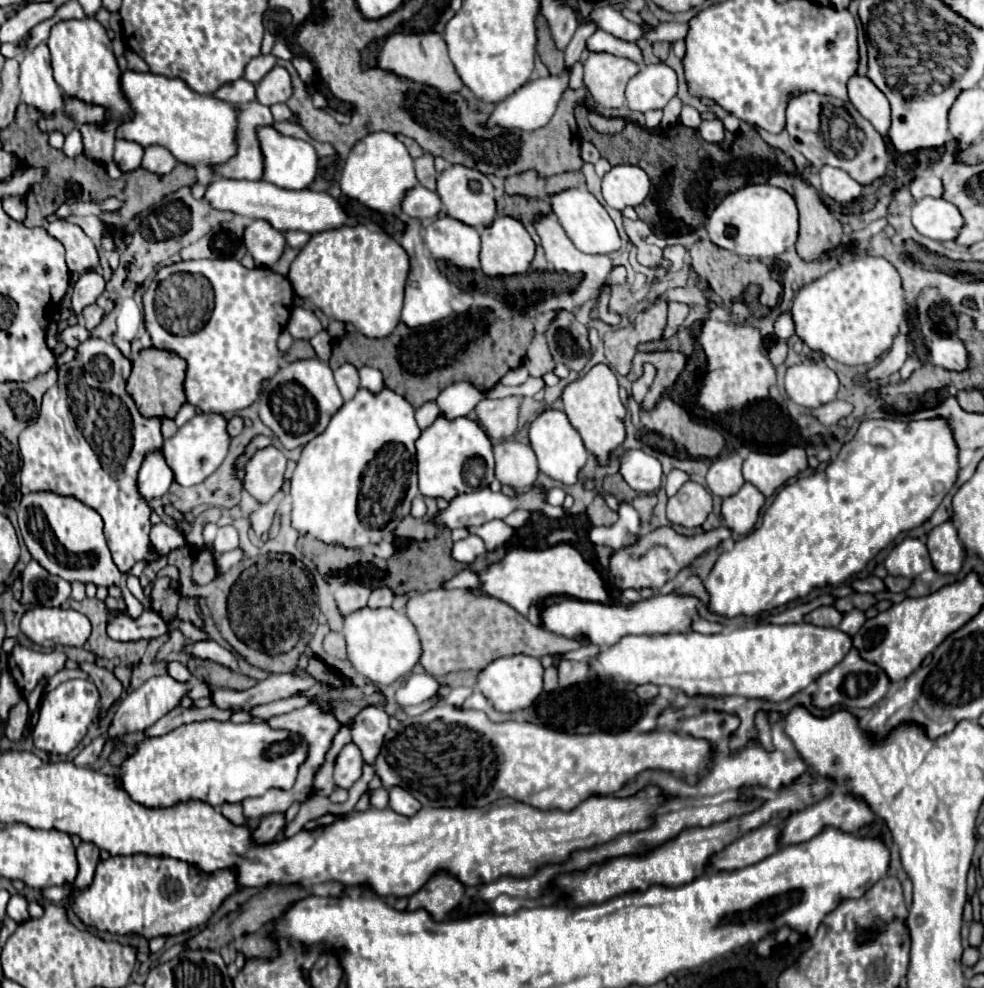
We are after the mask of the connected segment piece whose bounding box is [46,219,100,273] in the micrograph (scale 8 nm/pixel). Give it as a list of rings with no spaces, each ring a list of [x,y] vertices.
[[[54,219],[46,225],[46,231],[50,237],[58,239],[64,245],[70,271],[82,273],[88,269],[98,269],[98,251],[90,237],[86,237],[86,233],[78,225],[72,225],[64,219]]]

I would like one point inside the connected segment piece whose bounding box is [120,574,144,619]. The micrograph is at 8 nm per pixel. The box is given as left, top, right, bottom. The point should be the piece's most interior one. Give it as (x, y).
(134, 608)

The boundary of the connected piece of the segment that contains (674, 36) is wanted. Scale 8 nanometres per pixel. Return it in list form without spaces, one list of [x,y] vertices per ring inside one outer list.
[[[642,23],[640,29],[644,31],[644,37],[650,43],[654,43],[654,41],[678,41],[678,39],[684,39],[688,25],[685,23],[662,23],[662,25],[658,25],[654,29],[654,27]]]

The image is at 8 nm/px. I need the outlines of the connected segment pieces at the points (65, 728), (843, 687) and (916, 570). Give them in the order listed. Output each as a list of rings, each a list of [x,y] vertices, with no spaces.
[[[74,679],[58,685],[40,705],[36,731],[32,731],[34,745],[46,753],[56,755],[70,753],[86,737],[90,723],[96,719],[98,701],[100,701],[98,689],[90,679]]]
[[[852,647],[838,665],[834,665],[830,671],[826,671],[818,677],[818,691],[814,695],[814,705],[820,709],[828,709],[828,707],[866,709],[866,707],[872,707],[874,703],[878,703],[888,693],[890,685],[892,685],[892,681],[888,679],[886,671],[878,663],[870,663],[870,661],[862,659],[858,649]]]
[[[906,537],[898,543],[884,561],[884,567],[890,575],[902,577],[918,577],[922,571],[930,569],[932,563],[928,559],[928,549],[920,539]]]

